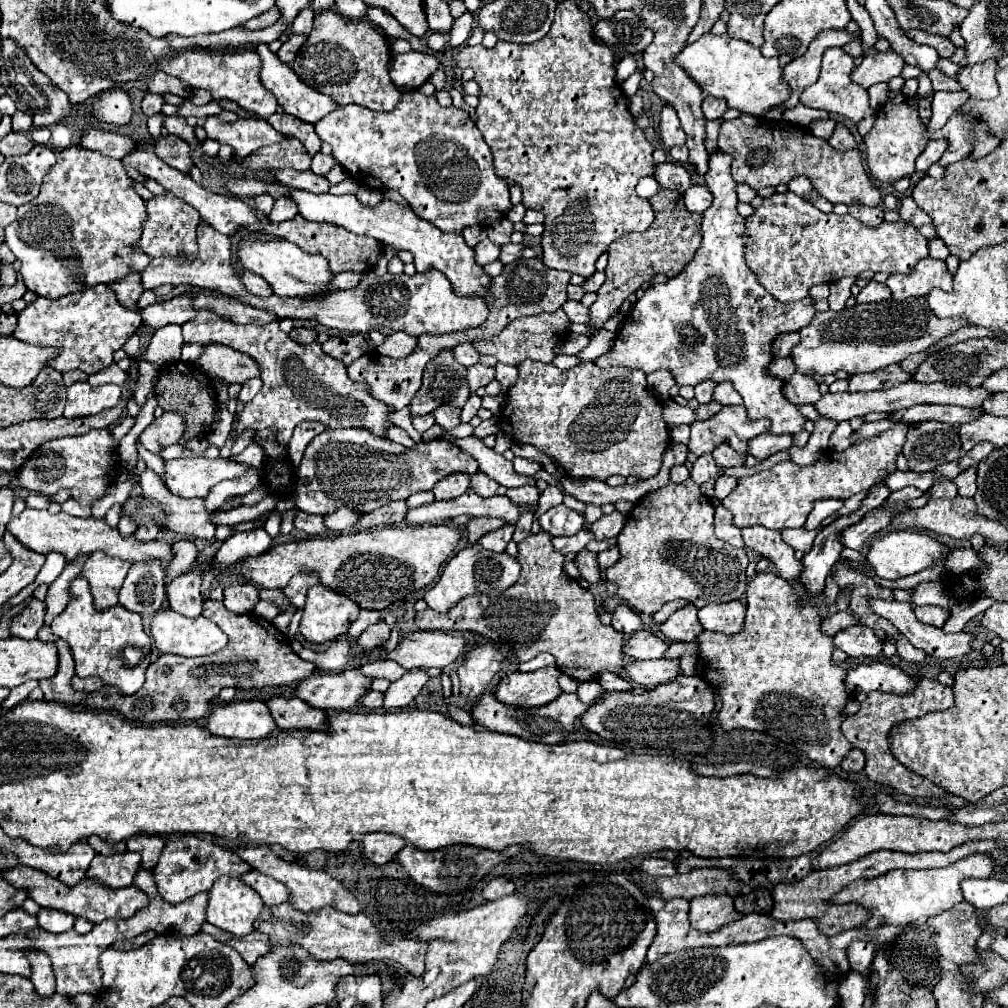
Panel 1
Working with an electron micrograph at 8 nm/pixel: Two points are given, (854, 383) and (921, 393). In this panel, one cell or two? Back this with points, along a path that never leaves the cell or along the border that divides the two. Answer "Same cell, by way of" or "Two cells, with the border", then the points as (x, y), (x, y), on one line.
Two cells, with the border (848, 391), (862, 392), (888, 390), (889, 388), (897, 387), (899, 384), (904, 384), (905, 382), (914, 379)

